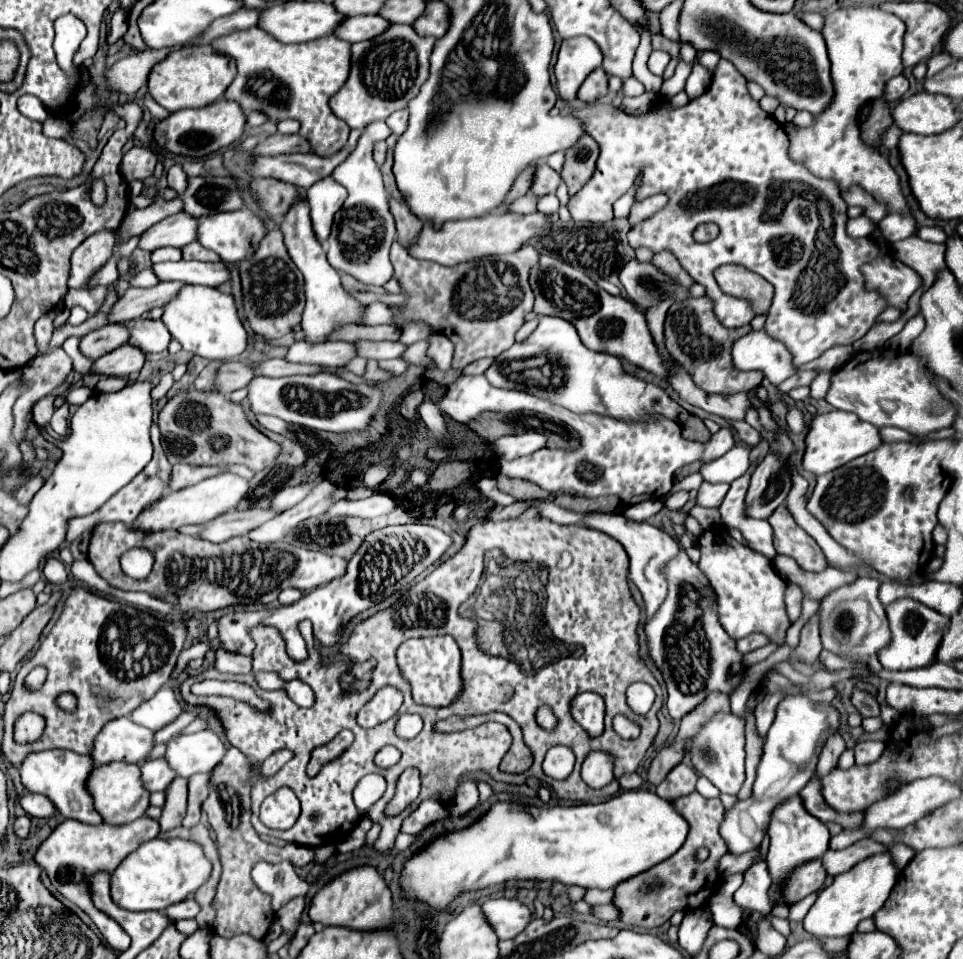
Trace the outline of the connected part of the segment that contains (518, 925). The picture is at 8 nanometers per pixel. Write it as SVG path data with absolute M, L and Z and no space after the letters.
M508 898L484 900L482 908L492 928L496 928L500 940L518 936L532 920L532 910L518 900L508 900Z

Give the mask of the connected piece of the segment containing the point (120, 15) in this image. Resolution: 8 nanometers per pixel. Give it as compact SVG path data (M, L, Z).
M120 8L114 16L112 16L112 24L110 24L110 36L108 36L108 44L116 44L118 40L122 40L122 36L126 34L128 24L126 24L126 14Z

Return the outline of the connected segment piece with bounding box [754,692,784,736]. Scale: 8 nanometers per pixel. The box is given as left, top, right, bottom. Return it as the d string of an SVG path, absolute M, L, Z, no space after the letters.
M784 692L778 694L766 694L762 702L758 702L758 706L754 708L754 716L756 716L756 726L760 736L766 736L768 728L774 722L774 710L778 706L778 702L784 698Z

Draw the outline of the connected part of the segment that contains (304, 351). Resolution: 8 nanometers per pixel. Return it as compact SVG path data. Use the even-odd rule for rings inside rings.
M342 340L328 342L328 344L294 342L286 354L286 360L290 360L290 362L322 364L322 366L330 366L330 368L346 366L352 358L356 358L356 344L342 342Z

